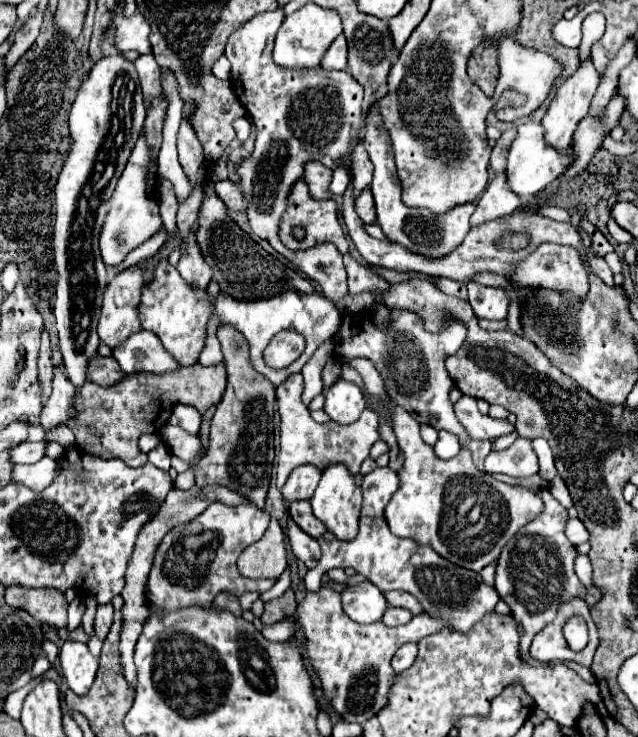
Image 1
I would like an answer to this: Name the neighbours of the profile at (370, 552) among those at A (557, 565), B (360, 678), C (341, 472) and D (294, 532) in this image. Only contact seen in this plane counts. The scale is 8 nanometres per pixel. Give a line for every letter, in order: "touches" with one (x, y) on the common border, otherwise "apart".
A: touches (496, 593)
B: touches (437, 617)
C: touches (358, 522)
D: touches (319, 557)

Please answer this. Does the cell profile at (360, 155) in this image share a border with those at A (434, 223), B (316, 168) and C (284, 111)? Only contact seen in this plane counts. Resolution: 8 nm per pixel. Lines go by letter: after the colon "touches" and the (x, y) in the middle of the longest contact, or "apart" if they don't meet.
A: touches (371, 162)
B: apart
C: touches (349, 155)

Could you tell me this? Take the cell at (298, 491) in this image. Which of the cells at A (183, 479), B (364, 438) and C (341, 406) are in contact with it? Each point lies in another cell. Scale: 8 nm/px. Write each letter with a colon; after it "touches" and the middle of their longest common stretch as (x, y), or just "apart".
A: apart
B: touches (300, 466)
C: apart

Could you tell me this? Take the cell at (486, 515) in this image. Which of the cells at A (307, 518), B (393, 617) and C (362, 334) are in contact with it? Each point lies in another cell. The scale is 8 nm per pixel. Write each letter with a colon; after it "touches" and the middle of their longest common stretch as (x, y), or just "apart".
A: apart
B: apart
C: touches (407, 412)

